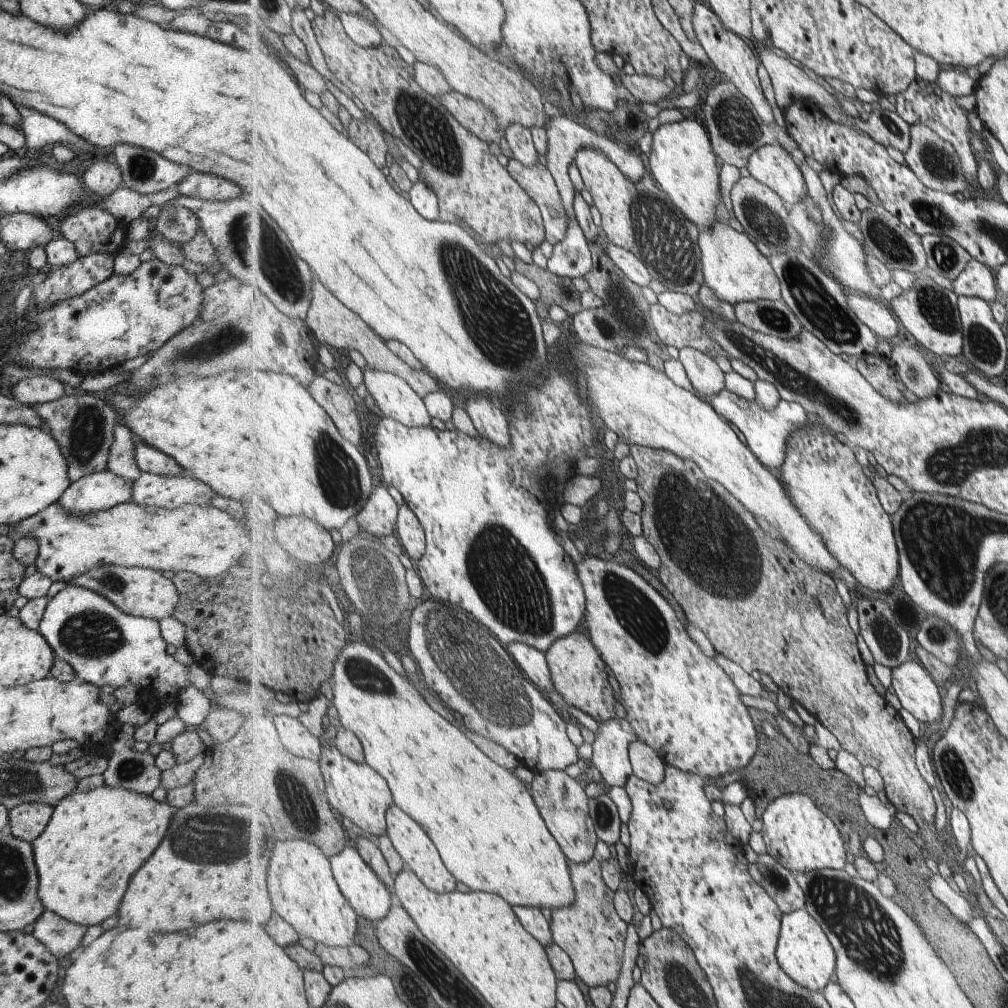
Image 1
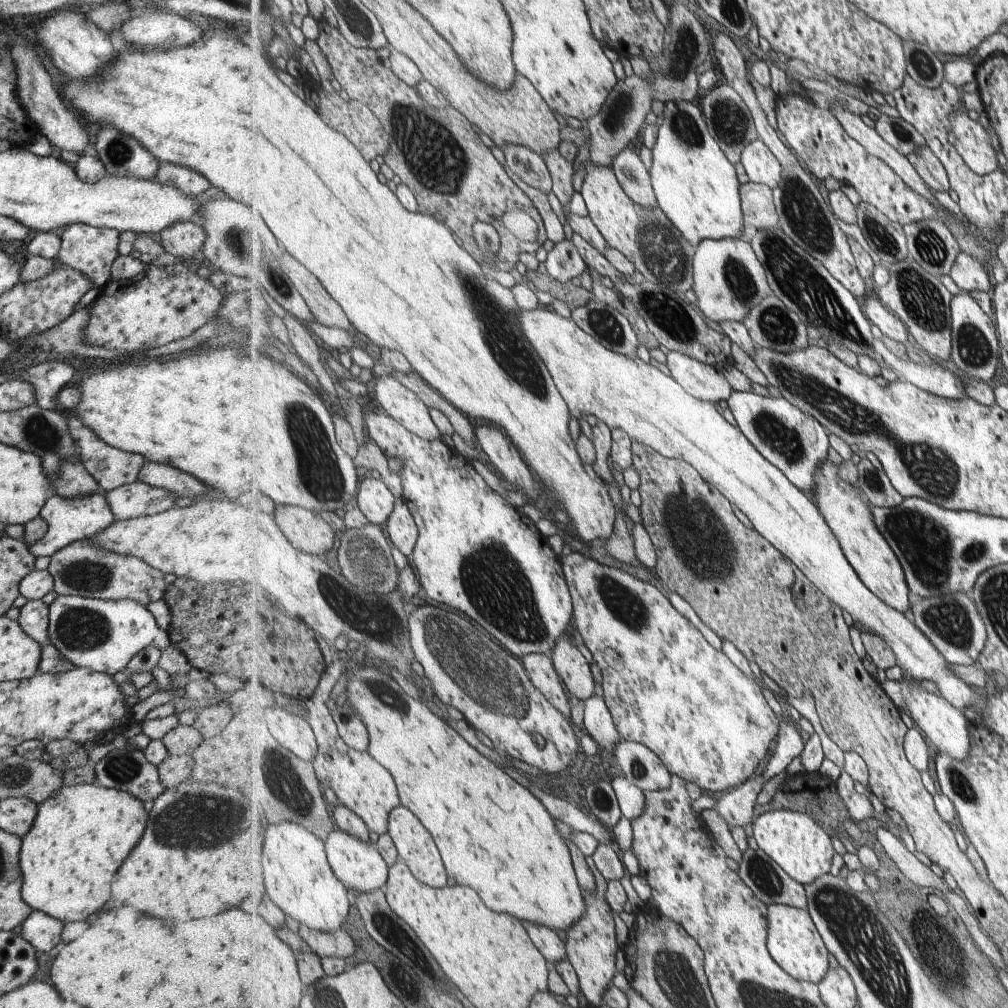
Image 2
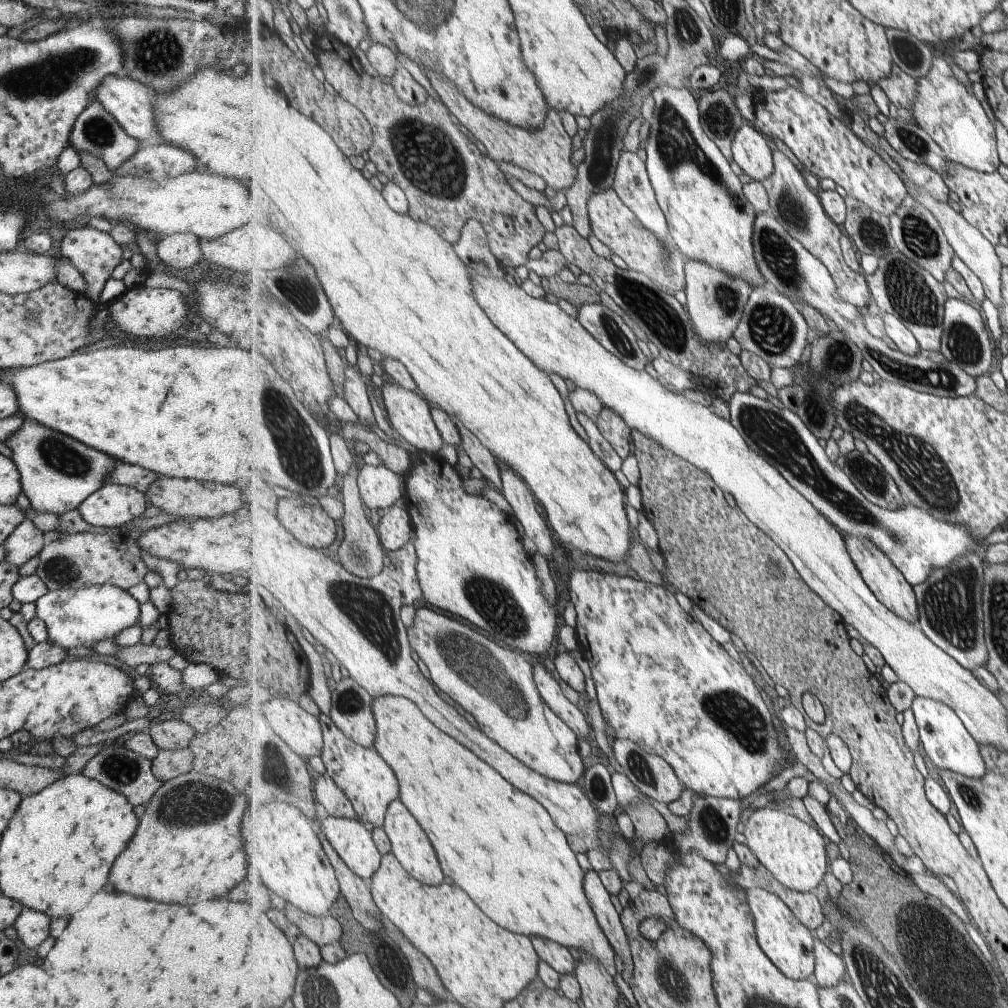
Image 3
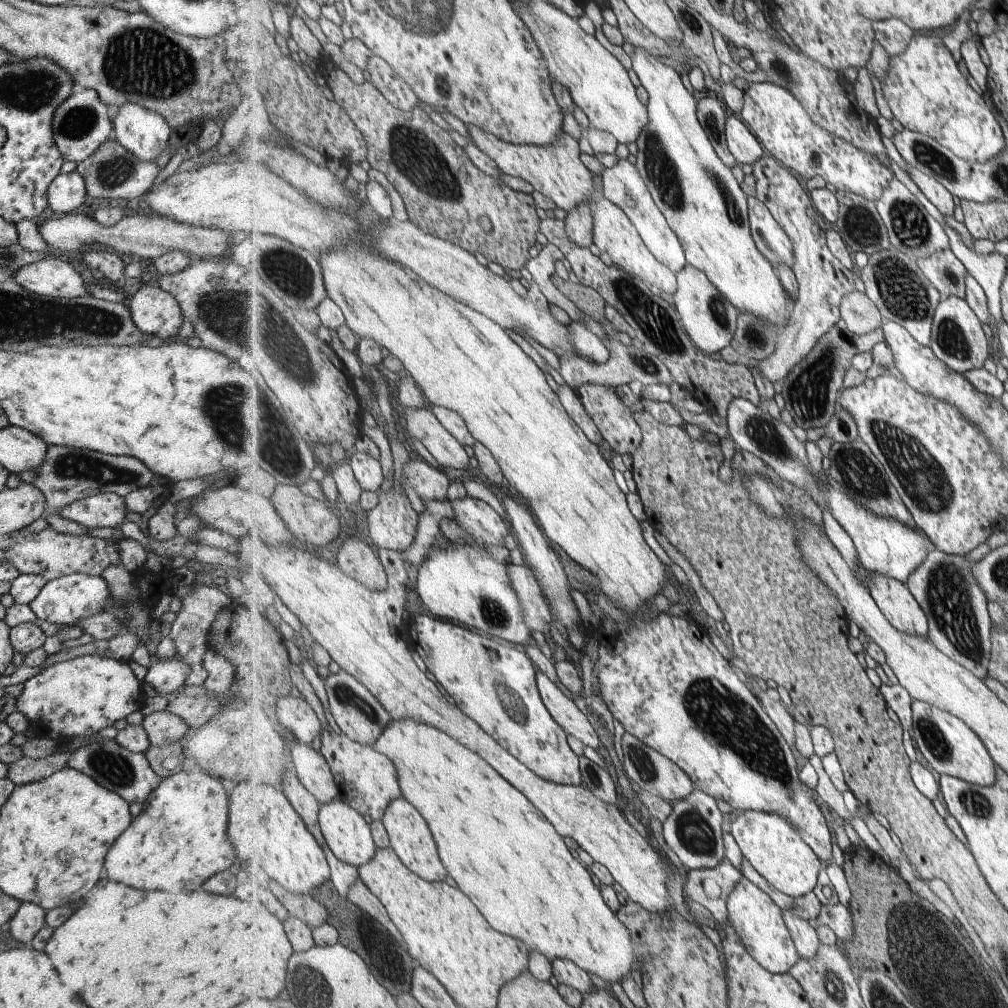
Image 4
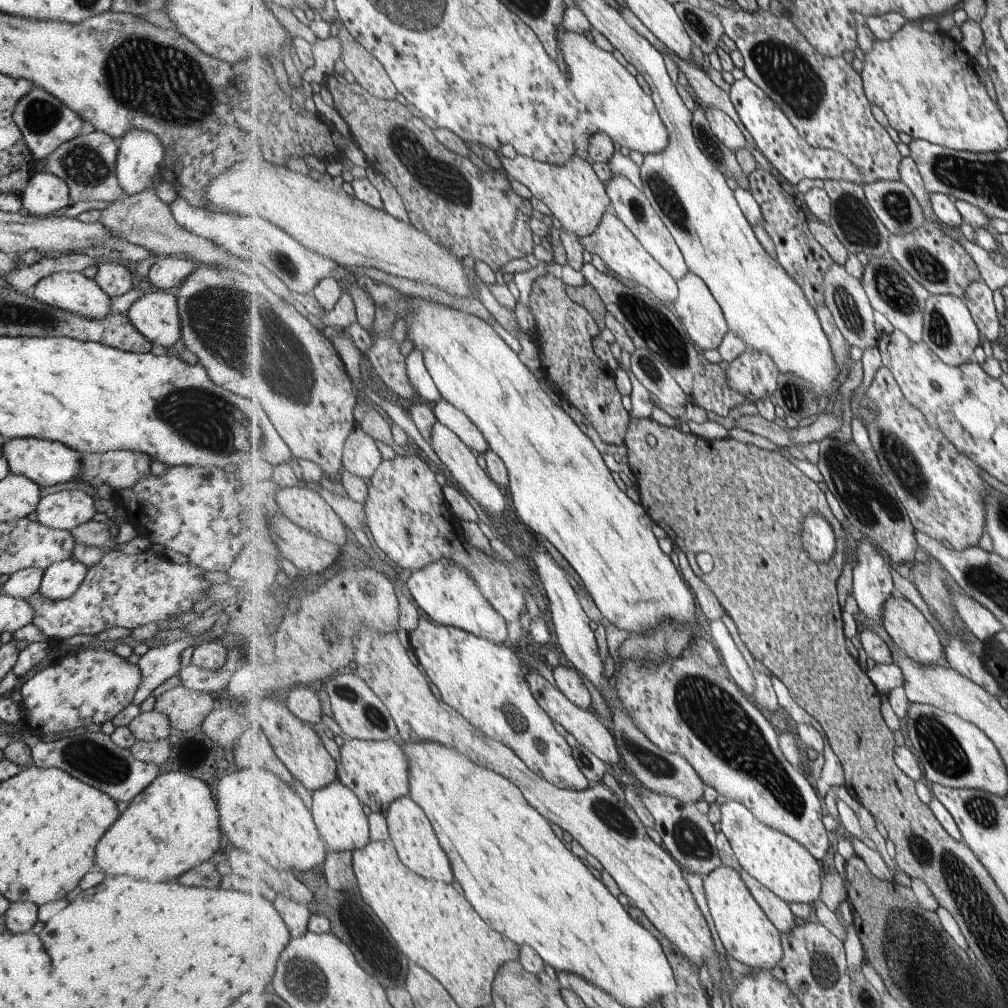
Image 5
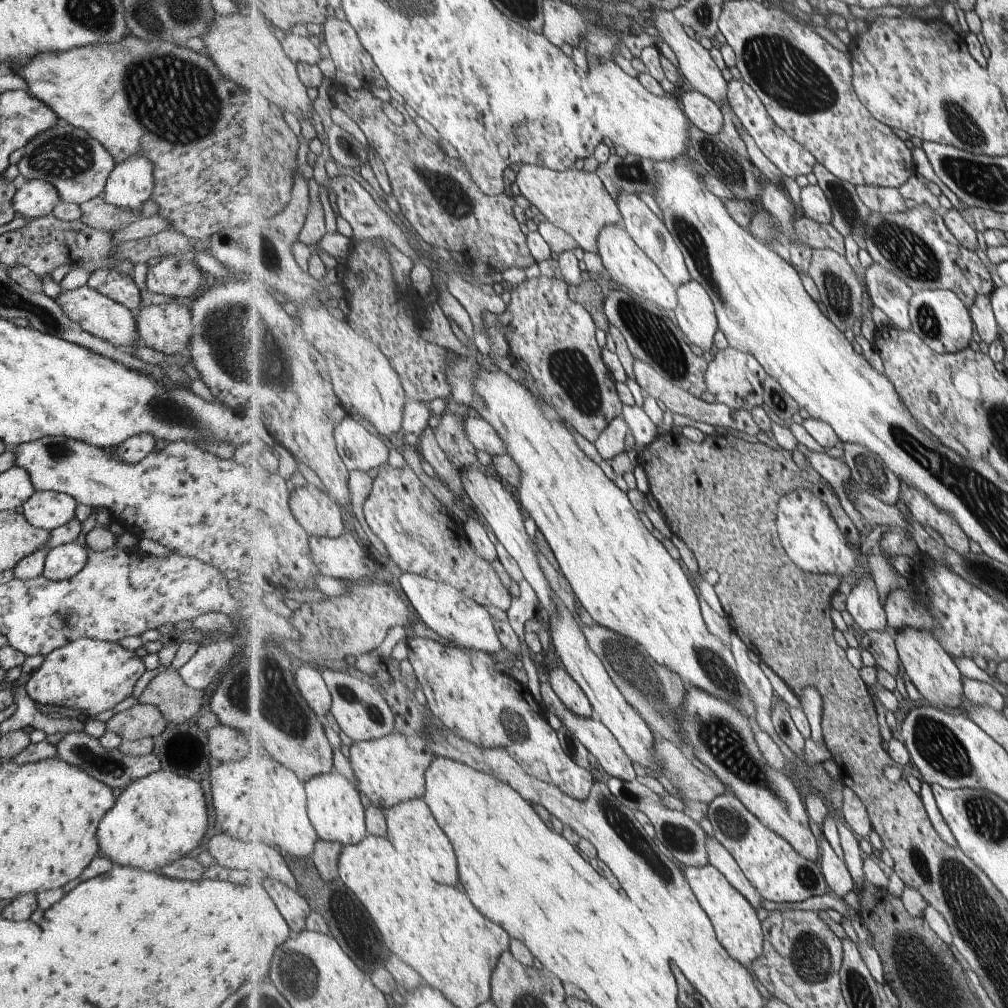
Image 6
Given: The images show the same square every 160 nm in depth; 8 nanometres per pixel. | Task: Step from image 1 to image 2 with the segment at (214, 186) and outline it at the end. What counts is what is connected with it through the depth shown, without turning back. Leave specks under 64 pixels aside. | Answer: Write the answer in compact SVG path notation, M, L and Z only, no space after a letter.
M159 163L158 171L154 176L159 183L166 185L173 184L173 186L180 190L184 195L192 197L199 197L207 188L209 182L205 178L201 178L197 172L183 168L183 166L169 165Z

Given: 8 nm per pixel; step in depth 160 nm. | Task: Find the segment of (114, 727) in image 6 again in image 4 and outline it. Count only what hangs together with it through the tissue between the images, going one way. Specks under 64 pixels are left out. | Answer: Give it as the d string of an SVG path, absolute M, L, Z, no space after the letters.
M166 710L151 713L141 722L146 737L151 745L164 747L180 741L187 732L188 726L177 715Z

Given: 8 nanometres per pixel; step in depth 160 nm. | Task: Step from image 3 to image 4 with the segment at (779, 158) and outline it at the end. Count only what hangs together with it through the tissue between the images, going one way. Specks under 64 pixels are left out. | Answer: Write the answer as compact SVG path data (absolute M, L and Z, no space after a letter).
M767 153L756 162L753 171L758 186L757 198L767 205L771 210L775 220L788 232L792 238L795 249L795 262L793 272L799 284L799 294L790 314L790 319L783 328L781 340L778 342L777 350L772 357L758 362L757 366L764 372L770 381L784 380L798 362L801 362L815 348L819 339L827 334L842 319L842 302L845 295L855 290L856 270L847 268L833 253L828 245L828 236L826 232L832 226L826 222L824 216L814 205L812 196L804 186L804 182L797 175L787 168L782 162L779 162L773 155Z

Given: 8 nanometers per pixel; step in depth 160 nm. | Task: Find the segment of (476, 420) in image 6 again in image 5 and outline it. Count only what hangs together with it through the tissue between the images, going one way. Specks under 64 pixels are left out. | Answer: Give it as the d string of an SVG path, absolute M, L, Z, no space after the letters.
M445 399L436 403L434 413L441 424L451 428L469 448L473 448L479 453L485 454L489 449L489 443L485 435L475 426L475 423L456 406L453 406Z

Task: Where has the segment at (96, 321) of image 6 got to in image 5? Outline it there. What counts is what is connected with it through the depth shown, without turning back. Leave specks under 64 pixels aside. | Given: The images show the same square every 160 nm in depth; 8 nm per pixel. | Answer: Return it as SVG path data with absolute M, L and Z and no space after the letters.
M57 271L41 277L33 288L39 302L90 319L103 318L110 310L110 300L94 279L75 271Z

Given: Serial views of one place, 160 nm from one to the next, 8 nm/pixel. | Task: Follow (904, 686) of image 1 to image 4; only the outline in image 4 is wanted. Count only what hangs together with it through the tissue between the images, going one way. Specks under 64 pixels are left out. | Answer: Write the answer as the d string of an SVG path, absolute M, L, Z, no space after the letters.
M913 701L914 728L911 737L933 771L983 786L995 784L995 761L979 735L957 715L928 702Z

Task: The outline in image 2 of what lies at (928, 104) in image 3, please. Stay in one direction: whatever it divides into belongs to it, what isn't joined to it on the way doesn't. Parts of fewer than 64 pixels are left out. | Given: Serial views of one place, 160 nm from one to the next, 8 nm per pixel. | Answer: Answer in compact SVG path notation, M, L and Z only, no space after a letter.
M961 108L952 115L951 142L978 175L990 175L1000 170L997 152L987 130L978 121L971 120L966 112L965 108Z

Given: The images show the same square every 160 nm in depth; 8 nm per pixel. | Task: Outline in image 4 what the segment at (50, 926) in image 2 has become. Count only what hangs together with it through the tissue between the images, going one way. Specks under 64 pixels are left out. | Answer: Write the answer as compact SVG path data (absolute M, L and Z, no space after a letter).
M23 901L8 920L8 931L15 940L29 945L31 938L41 930L44 916L45 911L40 906Z

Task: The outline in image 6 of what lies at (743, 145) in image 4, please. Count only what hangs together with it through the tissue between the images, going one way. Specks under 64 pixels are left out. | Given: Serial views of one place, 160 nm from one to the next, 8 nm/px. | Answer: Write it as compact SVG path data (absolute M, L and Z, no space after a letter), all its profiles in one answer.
M687 91L677 95L677 99L691 123L696 124L703 132L717 135L724 129L723 112L719 105L706 94L699 91Z

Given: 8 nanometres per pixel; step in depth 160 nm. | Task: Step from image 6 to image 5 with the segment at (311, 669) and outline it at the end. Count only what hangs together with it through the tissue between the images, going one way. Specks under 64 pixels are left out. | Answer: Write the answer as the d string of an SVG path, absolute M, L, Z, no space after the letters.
M317 684L312 686L297 686L287 693L285 702L288 703L290 712L297 715L304 723L317 724L321 722L321 700L317 696L319 687Z

